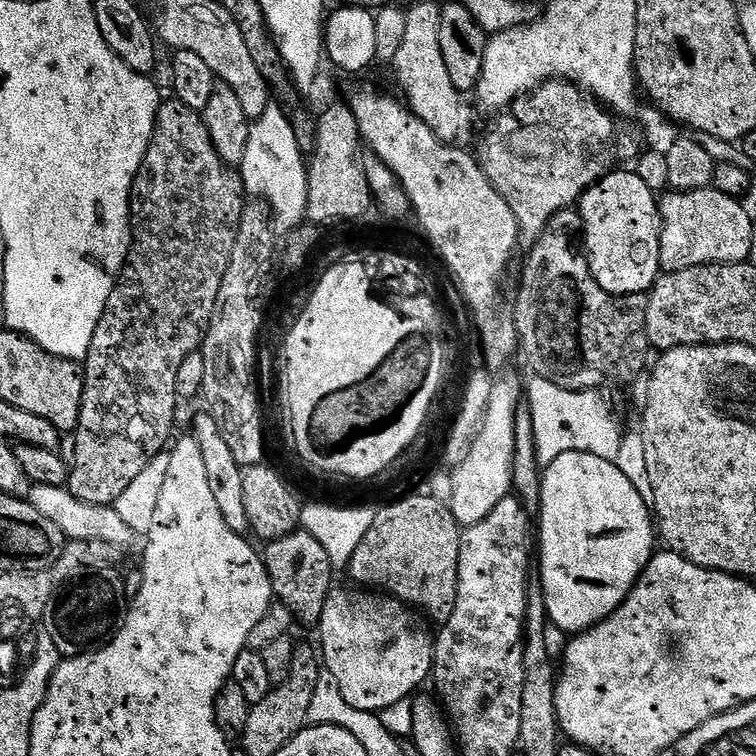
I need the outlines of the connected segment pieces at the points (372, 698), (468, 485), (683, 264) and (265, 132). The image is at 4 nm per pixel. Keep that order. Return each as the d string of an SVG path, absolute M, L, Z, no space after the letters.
M340 586L333 587L326 598L325 609L318 625L320 631L319 651L322 653L323 667L338 682L342 698L354 706L354 710L366 710L380 714L385 708L411 697L415 688L432 675L433 633L428 633L419 624L417 613L401 600L387 594L377 594L372 590L347 592Z
M497 379L490 393L484 421L480 427L470 454L462 463L455 465L451 473L452 490L450 507L461 529L482 522L498 502L505 500L513 491L514 446L516 445L516 413L522 408L522 384L516 380Z
M710 187L693 192L672 190L661 195L658 203L662 226L660 267L665 273L703 264L743 264L751 257L754 220L747 216L741 201Z
M270 106L265 112L251 121L250 142L246 142L246 154L238 166L240 176L244 180L244 191L249 197L268 205L272 211L272 219L275 227L281 233L287 234L294 228L300 227L306 220L306 177L308 165L306 163L306 152L298 146L298 138L292 129L289 113L283 107Z

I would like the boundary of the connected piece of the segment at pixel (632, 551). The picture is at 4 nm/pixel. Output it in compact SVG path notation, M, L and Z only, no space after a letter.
M571 452L558 454L558 458L547 464L542 472L544 481L538 513L538 583L544 588L550 623L569 634L585 632L618 610L654 555L654 516L649 501L618 465L594 454Z

